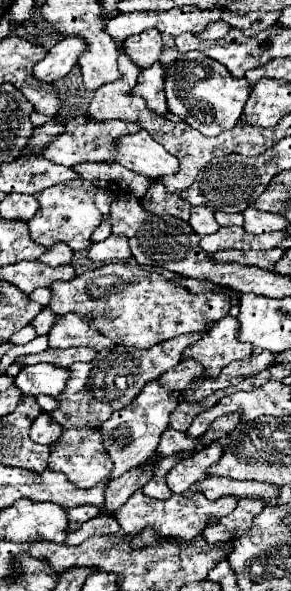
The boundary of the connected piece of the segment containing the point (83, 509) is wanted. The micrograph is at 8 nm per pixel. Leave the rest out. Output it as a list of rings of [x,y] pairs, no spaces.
[[[76,506],[76,508],[66,508],[68,512],[68,518],[70,518],[70,526],[68,530],[78,530],[86,520],[94,518],[100,514],[100,510],[96,506]]]

